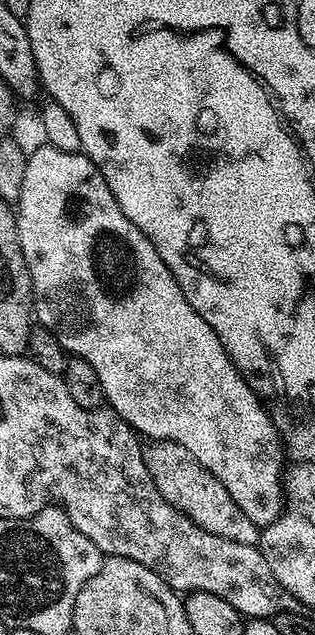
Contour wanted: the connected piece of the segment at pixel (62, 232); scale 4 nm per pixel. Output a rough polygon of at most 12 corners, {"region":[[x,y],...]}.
{"region":[[81,151],[27,156],[37,324],[259,527],[284,446]]}

